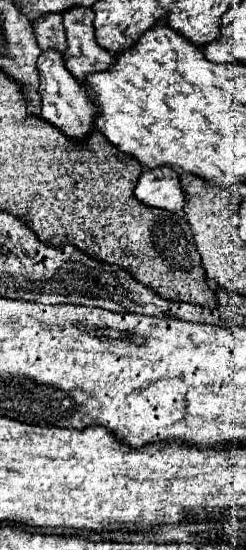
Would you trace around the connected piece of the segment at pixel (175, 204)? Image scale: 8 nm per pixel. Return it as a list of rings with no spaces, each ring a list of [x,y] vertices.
[[[159,166],[153,170],[145,170],[135,186],[135,196],[139,202],[163,208],[169,212],[179,212],[185,206],[185,196],[179,186],[179,176],[169,166]]]

